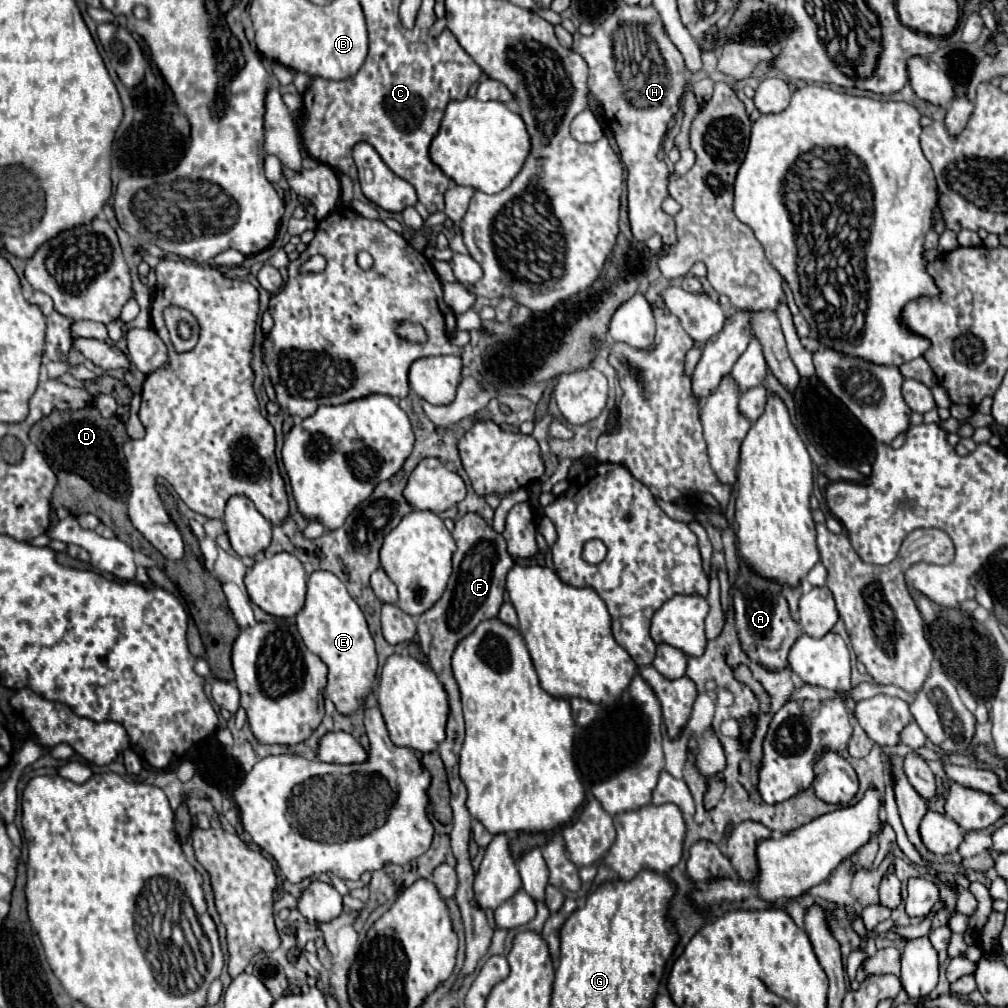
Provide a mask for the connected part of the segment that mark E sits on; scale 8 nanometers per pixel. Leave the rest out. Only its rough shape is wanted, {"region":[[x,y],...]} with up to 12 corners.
{"region":[[333,572],[307,578],[297,614],[327,664],[325,692],[351,714],[375,684],[375,644]]}

